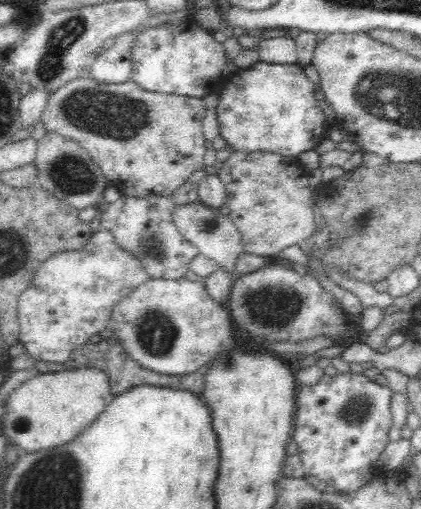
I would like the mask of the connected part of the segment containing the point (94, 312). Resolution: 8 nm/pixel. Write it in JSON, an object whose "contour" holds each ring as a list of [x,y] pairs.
{"contour":[[[109,230],[94,232],[82,250],[62,250],[48,256],[36,271],[36,275],[25,292],[20,294],[17,306],[19,342],[26,347],[36,361],[66,362],[70,354],[89,343],[89,339],[108,328],[112,310],[122,298],[137,287],[149,282],[151,277],[140,265],[136,255],[120,249]]]}

